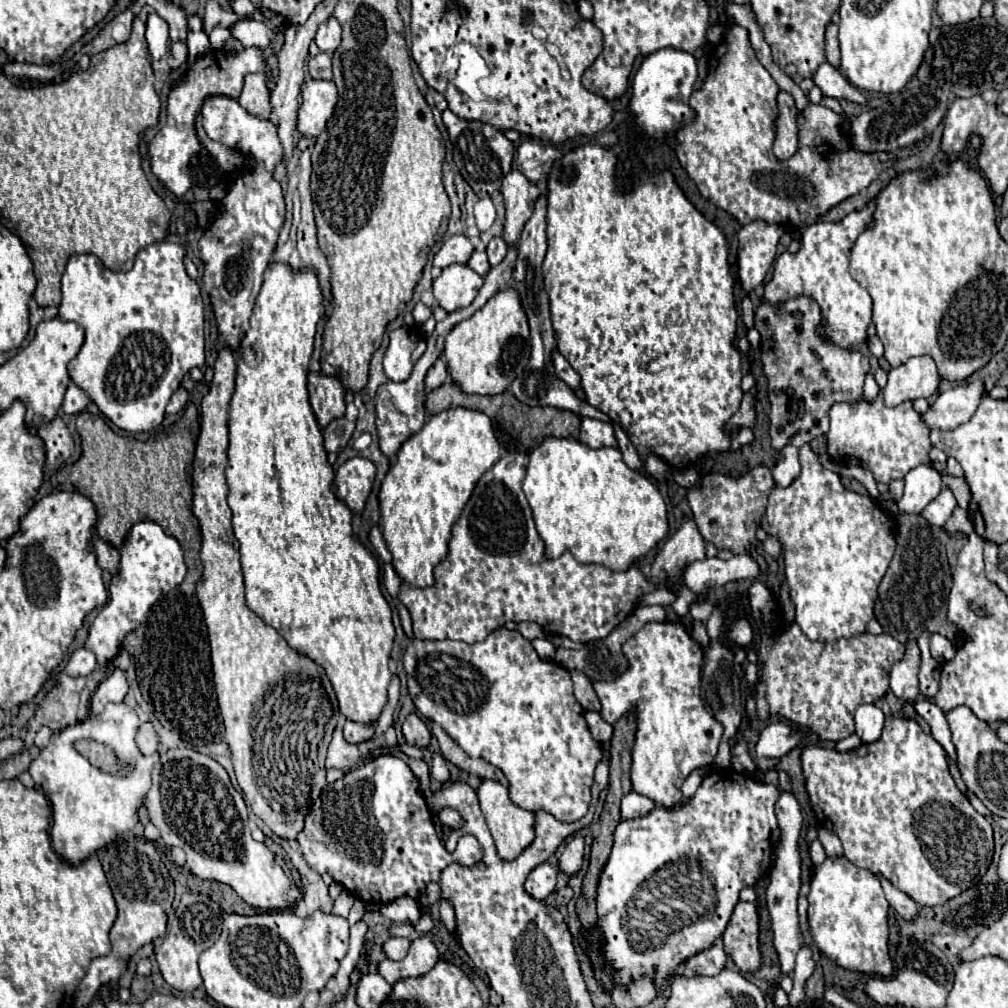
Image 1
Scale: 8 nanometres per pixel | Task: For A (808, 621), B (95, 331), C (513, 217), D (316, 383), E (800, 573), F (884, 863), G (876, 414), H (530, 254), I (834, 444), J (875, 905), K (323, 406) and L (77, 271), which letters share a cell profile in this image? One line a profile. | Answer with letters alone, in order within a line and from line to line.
A E
B L
C
D K
F
G I
H
J

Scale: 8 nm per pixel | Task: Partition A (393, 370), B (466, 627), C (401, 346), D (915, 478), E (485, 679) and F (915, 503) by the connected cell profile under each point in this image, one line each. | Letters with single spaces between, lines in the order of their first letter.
A C
B
D F
E

